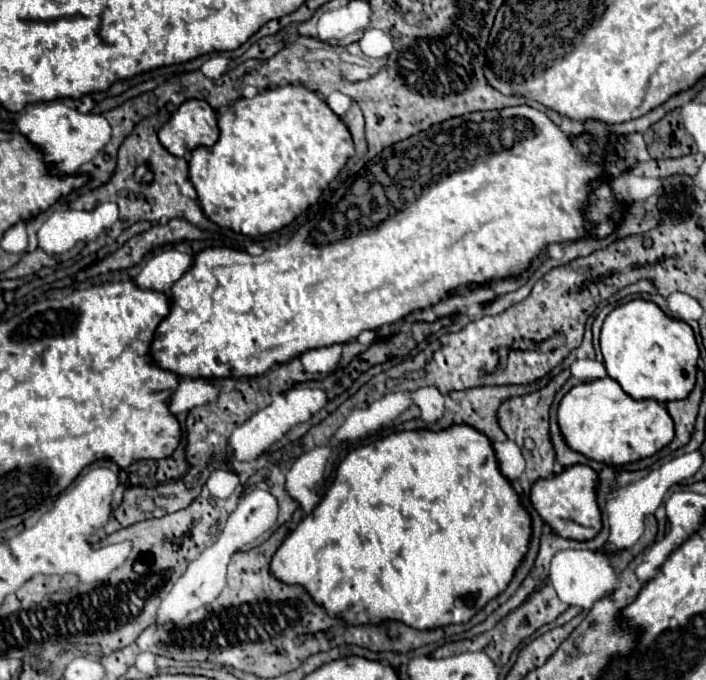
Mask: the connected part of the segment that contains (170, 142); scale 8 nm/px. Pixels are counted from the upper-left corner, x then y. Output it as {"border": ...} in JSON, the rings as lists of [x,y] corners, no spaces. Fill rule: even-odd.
{"border":[[[185,101],[159,129],[159,141],[169,153],[183,157],[195,147],[211,147],[219,139],[217,113],[207,101]]]}

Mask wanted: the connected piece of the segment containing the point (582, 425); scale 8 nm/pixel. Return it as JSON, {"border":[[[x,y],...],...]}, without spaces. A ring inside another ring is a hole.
{"border":[[[611,377],[575,385],[559,403],[557,421],[565,443],[587,459],[619,467],[661,451],[675,435],[667,409],[653,401],[631,399]]]}

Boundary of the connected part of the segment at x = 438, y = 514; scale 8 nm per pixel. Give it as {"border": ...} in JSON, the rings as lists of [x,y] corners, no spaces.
{"border":[[[453,425],[453,429],[445,429],[445,431],[437,431],[437,433],[435,433],[435,431],[429,431],[429,429],[421,429],[421,431],[401,431],[401,433],[391,433],[391,435],[383,437],[383,439],[371,443],[371,445],[363,445],[363,447],[353,449],[353,451],[339,463],[335,481],[333,481],[333,485],[329,487],[329,491],[325,493],[325,497],[321,499],[321,503],[319,503],[309,515],[305,515],[305,519],[301,519],[301,523],[285,537],[285,541],[281,543],[281,547],[275,551],[273,561],[271,561],[271,575],[273,575],[275,579],[279,579],[281,583],[287,583],[287,585],[301,585],[301,587],[311,595],[311,599],[313,599],[317,605],[321,605],[321,607],[325,609],[325,613],[327,613],[329,617],[343,619],[343,621],[347,621],[349,625],[367,625],[367,623],[369,623],[369,625],[379,625],[379,623],[385,623],[385,621],[401,621],[401,623],[405,623],[407,627],[413,627],[413,629],[437,629],[437,627],[445,627],[445,625],[451,625],[451,623],[467,623],[487,601],[495,599],[495,597],[509,585],[509,581],[511,581],[515,569],[519,567],[521,559],[525,557],[527,545],[529,545],[529,537],[531,537],[531,519],[529,519],[527,511],[521,507],[519,495],[513,491],[511,483],[501,475],[499,465],[497,465],[497,459],[495,459],[495,451],[493,451],[491,441],[489,441],[487,437],[481,437],[481,433],[477,433],[477,429],[469,429],[469,425]]]}

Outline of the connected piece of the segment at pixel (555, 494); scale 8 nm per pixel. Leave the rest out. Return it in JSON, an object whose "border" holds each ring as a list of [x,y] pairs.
{"border":[[[573,465],[561,475],[539,479],[531,489],[531,505],[553,533],[573,541],[589,541],[601,531],[601,513],[595,501],[597,473],[589,465]]]}

